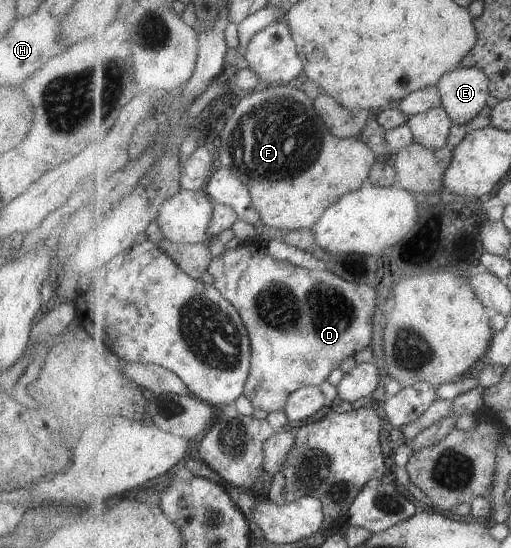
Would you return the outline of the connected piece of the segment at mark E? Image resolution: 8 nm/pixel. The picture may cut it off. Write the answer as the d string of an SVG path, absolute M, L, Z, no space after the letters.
M463 65L449 71L439 81L443 107L457 125L471 123L485 107L489 99L490 79L479 68Z

